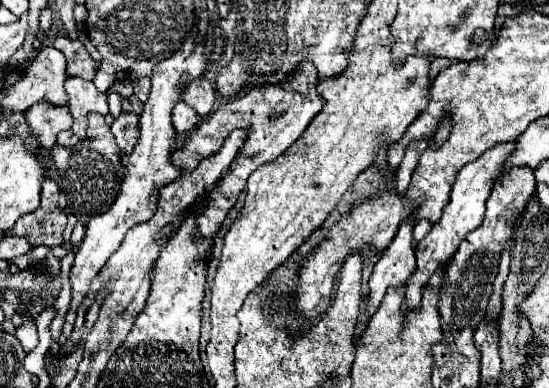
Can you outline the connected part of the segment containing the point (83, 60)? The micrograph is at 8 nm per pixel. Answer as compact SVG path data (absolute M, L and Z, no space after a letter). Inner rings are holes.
M57 37L53 41L53 47L59 49L67 59L67 75L69 77L81 77L87 81L93 81L95 77L95 61L87 53L85 45L77 39L69 37Z

